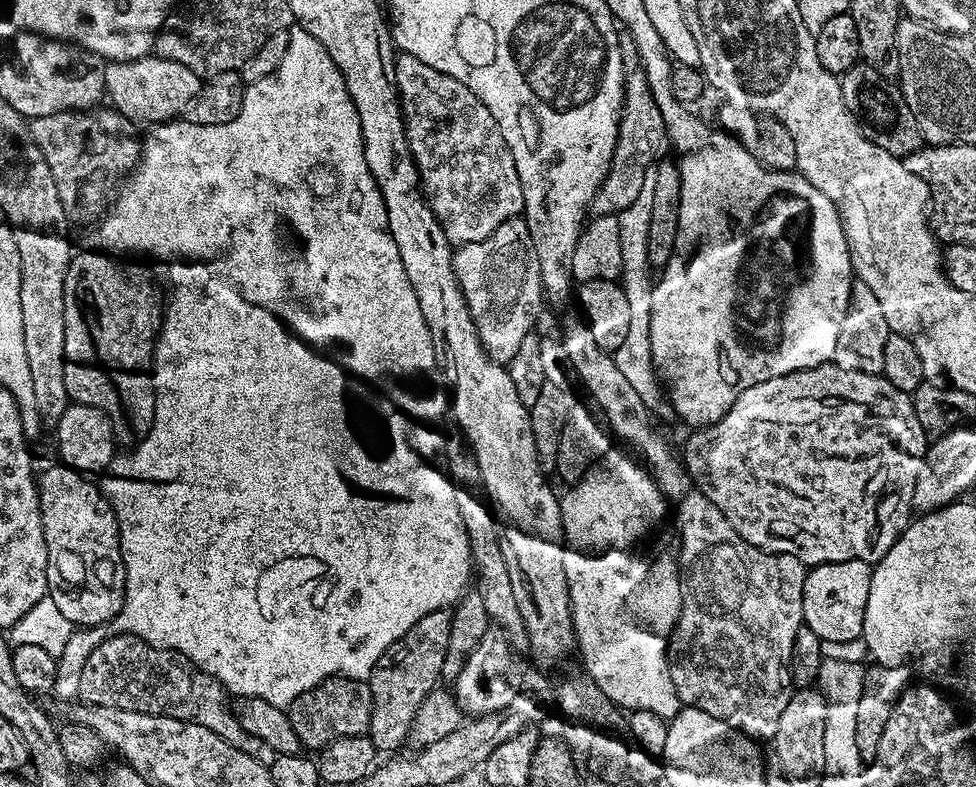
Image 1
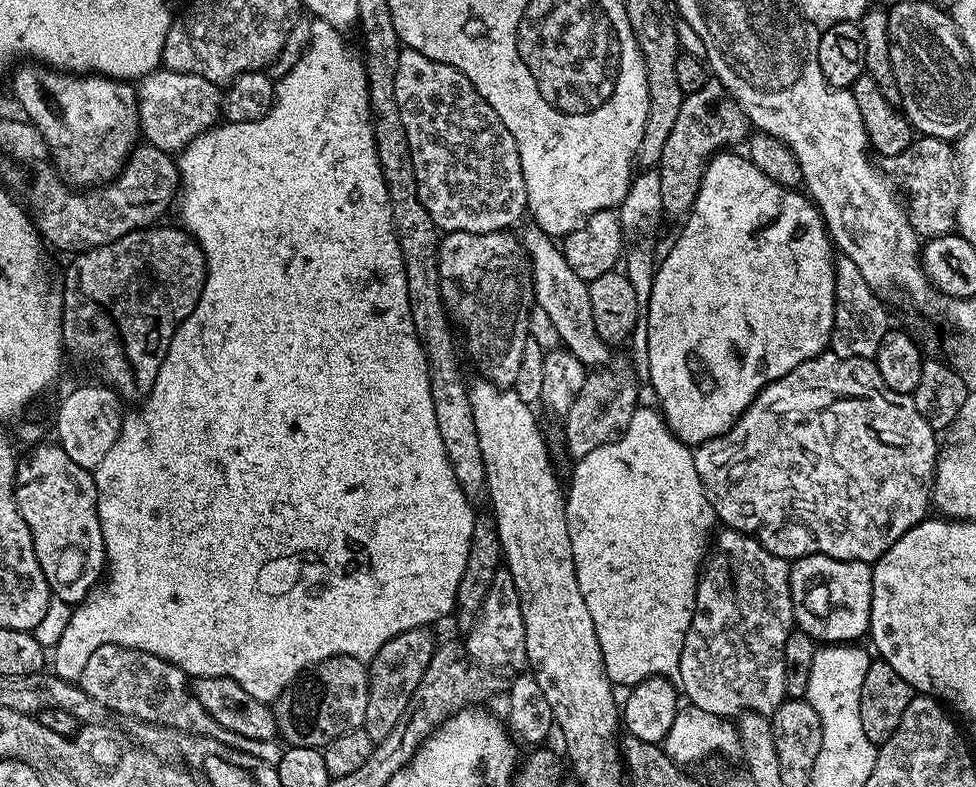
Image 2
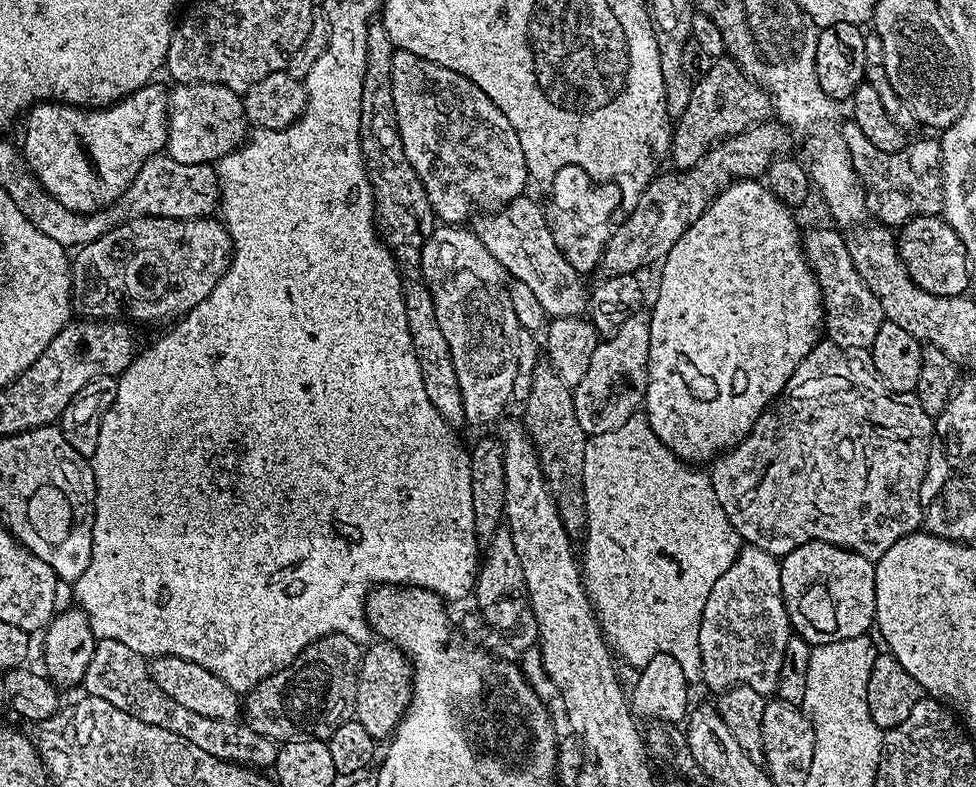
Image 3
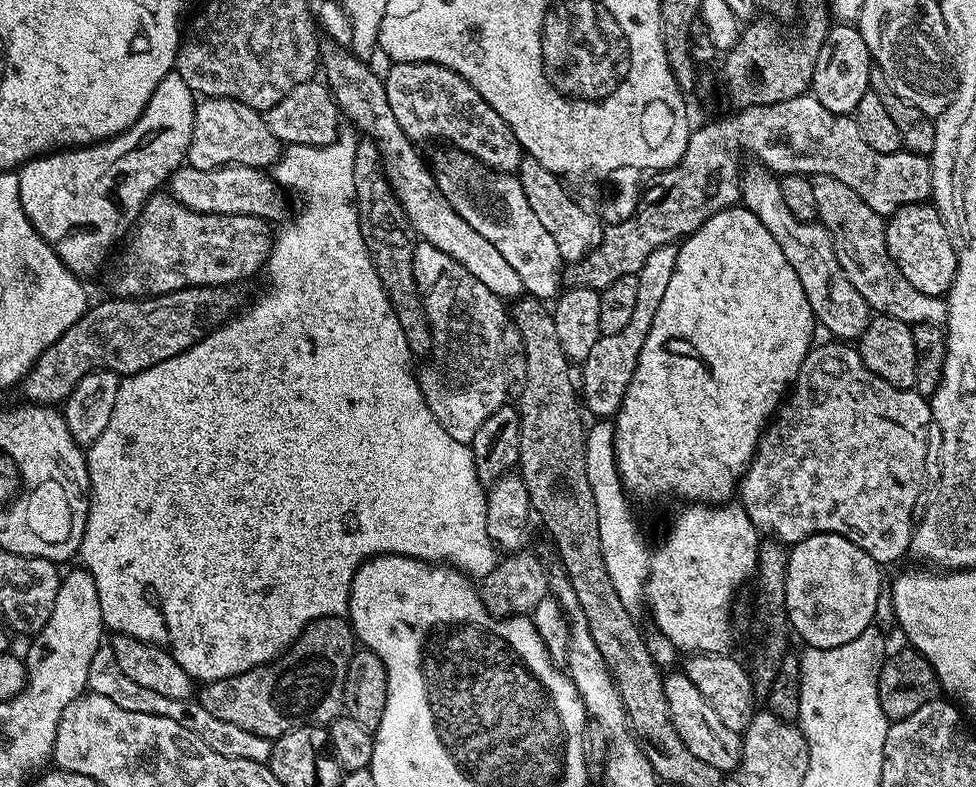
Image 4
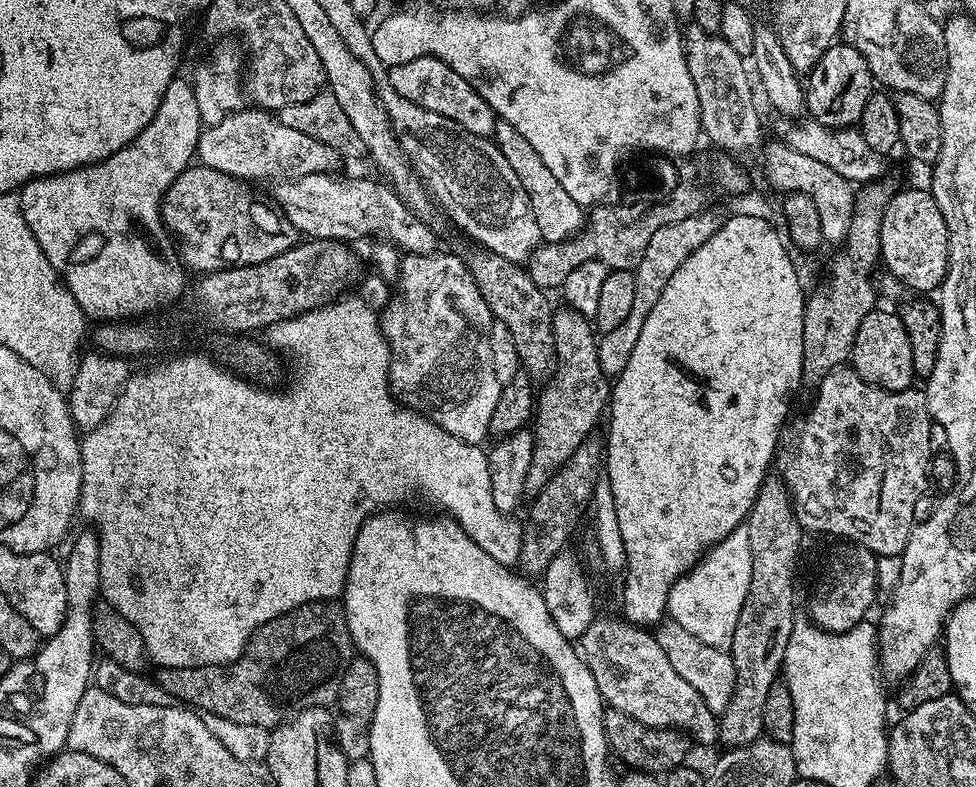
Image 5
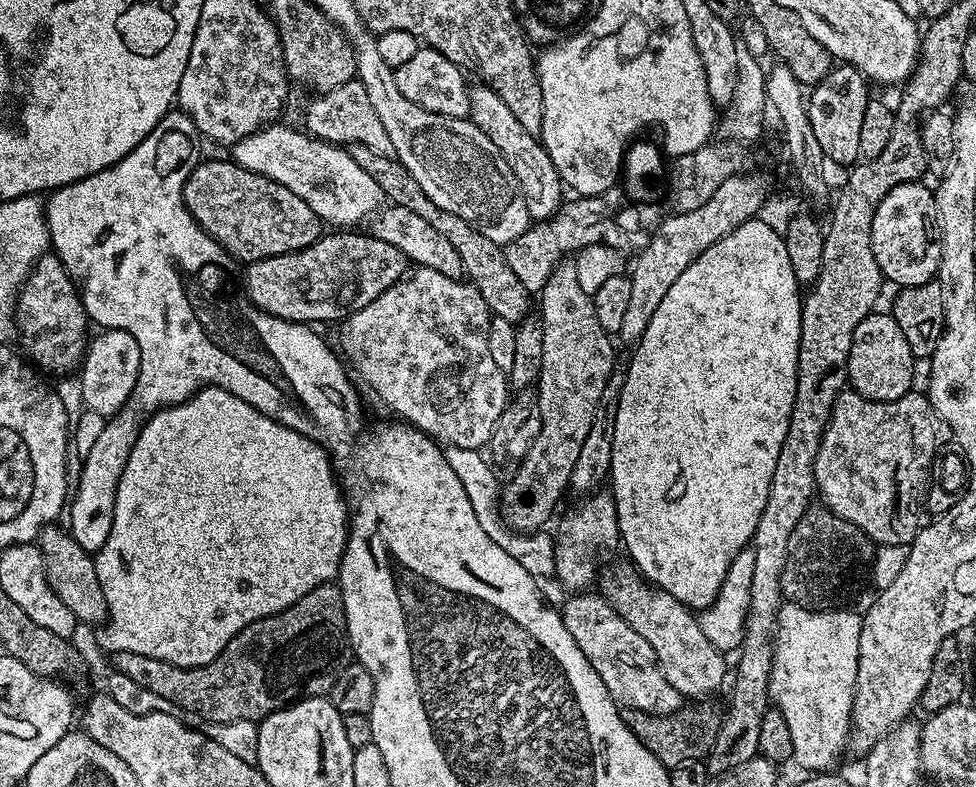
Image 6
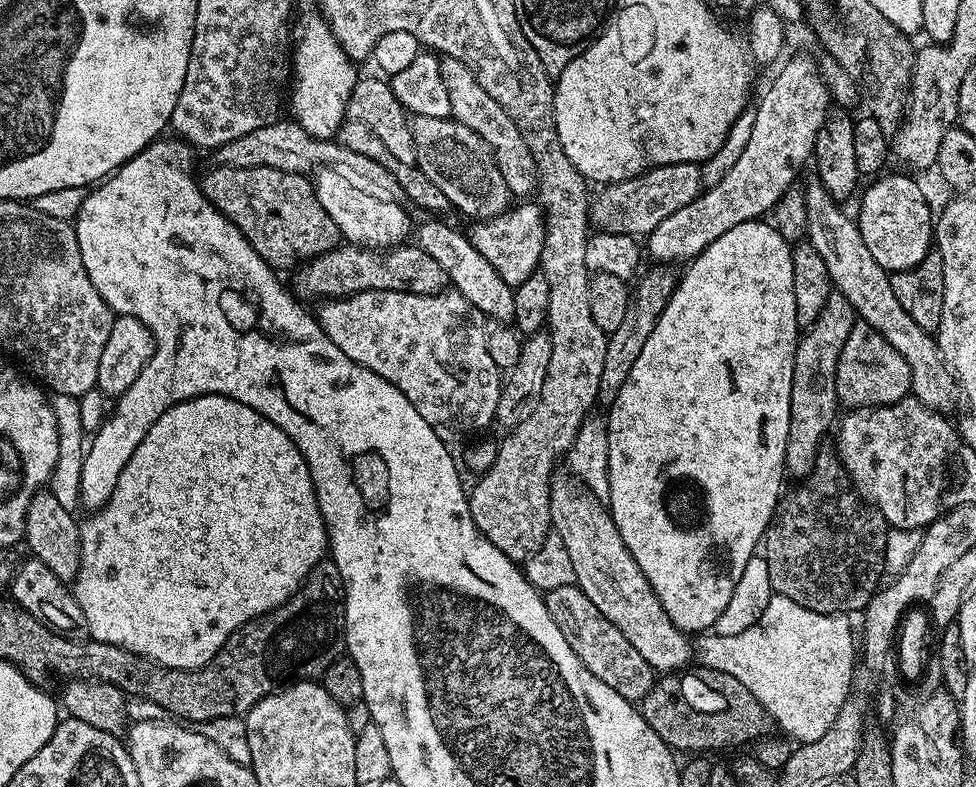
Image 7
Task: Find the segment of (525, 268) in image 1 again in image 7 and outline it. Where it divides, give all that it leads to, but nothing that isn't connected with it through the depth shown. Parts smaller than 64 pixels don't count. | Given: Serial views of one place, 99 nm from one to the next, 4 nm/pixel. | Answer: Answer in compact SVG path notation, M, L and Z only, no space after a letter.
M366 290L365 292L356 292L353 296L325 299L319 308L318 319L322 330L330 338L330 342L334 342L334 346L338 346L338 350L342 350L342 354L346 354L346 358L374 370L374 374L378 374L382 378L386 378L386 382L398 386L398 390L402 390L402 394L406 394L406 398L410 398L410 406L422 418L426 418L426 422L430 422L430 426L438 434L438 438L442 438L445 442L460 440L463 436L470 435L471 432L482 431L488 423L491 425L495 421L498 410L498 394L502 383L502 369L494 366L494 358L490 358L490 354L486 354L485 316L478 310L478 306L474 306L474 302L466 302L466 298L462 298L460 292L445 290L427 296L426 294L410 294L394 290Z

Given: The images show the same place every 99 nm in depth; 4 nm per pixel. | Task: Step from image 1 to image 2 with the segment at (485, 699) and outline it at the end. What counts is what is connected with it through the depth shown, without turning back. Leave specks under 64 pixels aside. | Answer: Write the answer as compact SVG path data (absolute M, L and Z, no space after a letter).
M501 566L490 582L490 590L486 593L486 602L482 602L471 628L467 629L466 647L469 657L481 669L487 668L520 668L525 667L526 626L522 622L522 606L518 598L518 590L514 578L507 567Z

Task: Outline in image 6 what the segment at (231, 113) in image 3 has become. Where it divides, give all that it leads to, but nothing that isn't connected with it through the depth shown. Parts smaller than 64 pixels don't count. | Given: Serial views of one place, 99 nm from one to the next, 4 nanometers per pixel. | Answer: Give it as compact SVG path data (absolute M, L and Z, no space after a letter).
M273 122L259 128L254 134L231 145L230 158L246 170L254 174L262 174L286 186L286 190L294 190L294 194L298 194L298 198L302 198L306 206L310 206L310 210L314 210L314 214L319 216L325 225L332 224L328 226L336 230L352 230L363 225L360 223L364 219L365 223L385 203L382 186L378 186L378 182L374 182L374 178L370 178L370 174L366 174L366 170L362 170L362 166L358 166L354 158L350 158L347 147L328 144L324 140L308 135L307 131L297 128L287 128L284 122Z

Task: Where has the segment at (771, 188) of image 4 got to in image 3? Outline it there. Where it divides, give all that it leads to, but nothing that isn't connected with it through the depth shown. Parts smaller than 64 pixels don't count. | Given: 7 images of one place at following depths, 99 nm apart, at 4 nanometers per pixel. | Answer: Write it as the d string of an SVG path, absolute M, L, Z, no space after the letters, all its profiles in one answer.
M835 227L805 231L802 236L804 257L816 275L820 287L820 303L824 305L824 327L827 339L843 348L871 349L874 337L884 324L882 305L866 286L850 256L847 237Z

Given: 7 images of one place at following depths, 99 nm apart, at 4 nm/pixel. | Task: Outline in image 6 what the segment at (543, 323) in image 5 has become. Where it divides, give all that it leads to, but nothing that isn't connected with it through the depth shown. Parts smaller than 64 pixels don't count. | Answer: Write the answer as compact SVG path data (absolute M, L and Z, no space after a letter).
M361 144L347 145L347 149L350 158L354 158L354 162L358 162L358 166L362 166L362 170L366 170L366 174L370 174L370 178L374 178L374 182L378 182L378 186L382 186L385 201L402 206L406 210L414 210L414 214L418 214L418 218L430 222L430 226L434 226L434 230L438 230L438 234L443 234L450 241L450 246L454 246L454 250L458 250L458 258L462 258L464 276L476 287L478 294L482 294L492 316L506 318L512 324L517 325L529 315L530 294L526 290L526 286L522 286L522 282L518 282L514 270L510 270L510 266L506 266L506 258L501 245L490 242L490 238L486 238L486 234L474 230L474 226L470 226L470 222L458 218L458 214L450 214L450 210L442 210L442 206L430 202L430 198L426 198L426 190L422 190L422 186L418 186L418 182L414 182L410 170L406 170L406 166L402 166L399 160L390 156L374 154L374 150L370 150L370 146Z

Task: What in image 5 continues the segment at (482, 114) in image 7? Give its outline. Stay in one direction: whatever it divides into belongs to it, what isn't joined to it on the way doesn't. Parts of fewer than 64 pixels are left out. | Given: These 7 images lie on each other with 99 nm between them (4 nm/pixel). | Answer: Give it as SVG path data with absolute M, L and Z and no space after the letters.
M501 119L496 121L494 143L502 150L506 162L514 166L514 174L518 174L518 182L522 182L526 190L528 205L534 210L534 222L538 222L541 241L546 244L561 244L563 240L570 240L577 235L586 223L586 212L580 209L583 208L581 201L570 198L570 194L562 190L562 182L558 182L554 174L550 174L546 162L538 158L538 150L534 150L534 146L530 146L530 142L526 142L526 138L522 138L522 134L514 130L514 126Z

